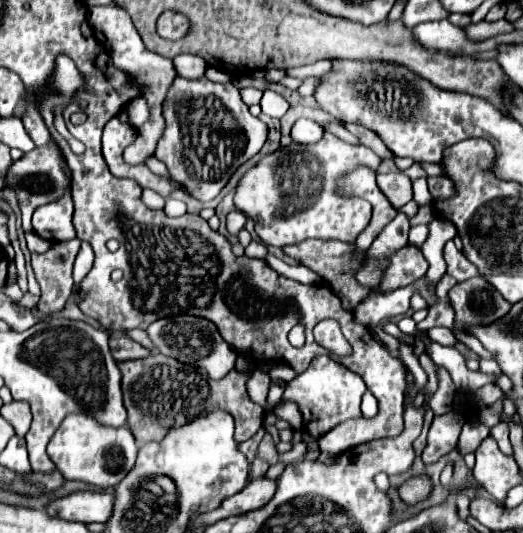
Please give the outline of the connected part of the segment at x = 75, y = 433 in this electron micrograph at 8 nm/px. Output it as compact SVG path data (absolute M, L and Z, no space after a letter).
M67 416L47 444L47 454L67 480L81 480L97 488L115 488L135 466L139 446L129 428L99 428L91 416Z

